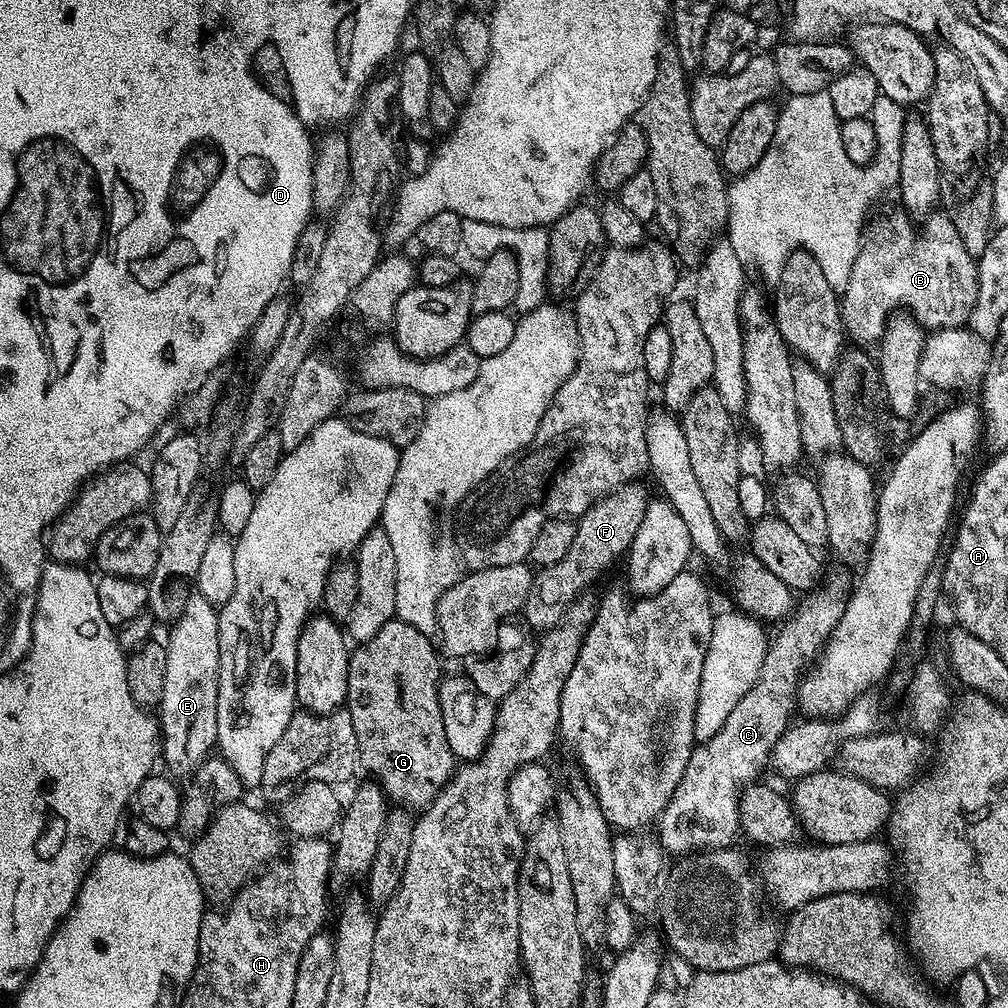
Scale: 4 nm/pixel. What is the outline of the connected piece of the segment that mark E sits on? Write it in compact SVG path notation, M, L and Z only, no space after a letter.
M194 594L186 602L186 610L175 624L166 639L166 683L162 689L162 698L158 705L158 723L162 741L162 760L168 763L167 771L173 777L188 778L197 767L210 756L216 748L218 738L218 674L220 673L220 647L218 646L217 609L206 598Z

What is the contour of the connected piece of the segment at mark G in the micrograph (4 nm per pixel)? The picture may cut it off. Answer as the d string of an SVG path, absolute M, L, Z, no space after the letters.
M393 618L390 622L386 622L386 626L382 626L382 630L378 630L378 634L374 634L374 638L363 641L356 648L353 647L348 658L348 698L346 701L346 711L350 714L350 722L354 722L354 738L358 738L358 750L360 751L359 767L363 771L365 768L369 772L367 775L379 784L384 795L393 805L403 806L408 810L423 810L427 808L433 798L443 788L449 787L450 781L454 776L454 769L458 764L456 757L452 755L450 746L446 742L446 726L442 726L442 706L438 702L438 690L440 689L442 679L439 655L441 656L441 653L438 651L437 645L429 633Z

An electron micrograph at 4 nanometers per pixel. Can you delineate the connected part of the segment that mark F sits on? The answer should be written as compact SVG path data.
M636 482L608 493L579 517L574 546L570 546L566 558L552 568L539 569L532 577L530 594L522 609L523 619L529 629L543 634L553 628L568 612L568 607L609 568L612 560L619 556L621 559L627 553L645 517L649 499L650 494L647 494L641 483Z

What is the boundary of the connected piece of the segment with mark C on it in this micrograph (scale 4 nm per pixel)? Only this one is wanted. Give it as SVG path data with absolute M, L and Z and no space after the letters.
M836 572L832 581L823 588L817 587L811 593L812 600L805 604L795 605L795 609L787 619L779 625L776 637L771 637L766 658L762 658L762 670L758 670L756 684L742 694L738 706L730 710L730 718L722 725L722 730L714 734L714 738L697 743L690 754L690 762L686 766L686 774L682 774L682 782L674 790L670 802L664 807L660 815L658 827L660 836L658 843L669 854L691 854L705 848L727 848L732 840L741 831L740 827L740 794L757 779L760 771L769 767L772 759L772 751L775 744L790 725L793 723L792 711L797 711L796 690L800 686L801 679L806 669L820 655L824 643L830 638L830 634L838 626L838 622L844 613L845 603L850 595L850 580L844 572Z

